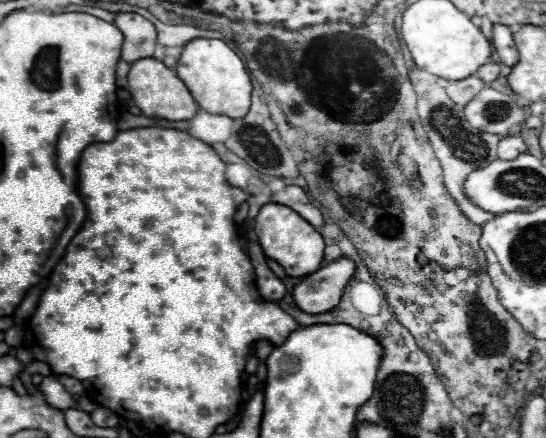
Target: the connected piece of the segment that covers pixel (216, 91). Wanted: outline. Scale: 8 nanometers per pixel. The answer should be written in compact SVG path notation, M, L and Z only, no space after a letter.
M205 38L191 40L191 44L187 44L183 48L183 54L177 62L175 72L185 82L185 86L193 94L195 102L205 112L229 116L233 120L241 120L247 116L247 112L251 108L253 84L245 70L243 60L223 40L205 40Z

